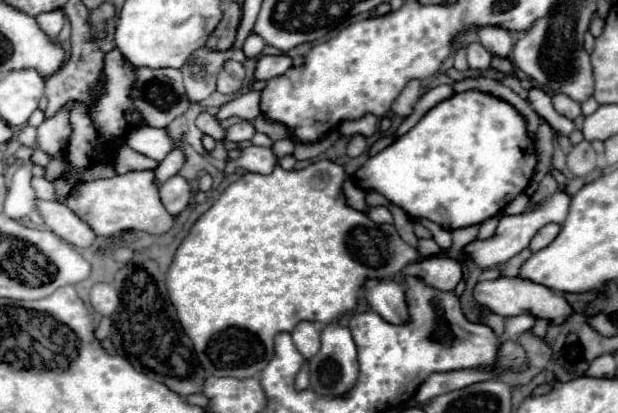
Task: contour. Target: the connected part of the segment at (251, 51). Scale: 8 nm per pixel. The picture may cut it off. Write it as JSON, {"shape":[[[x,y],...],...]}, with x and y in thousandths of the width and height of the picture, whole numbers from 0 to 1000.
{"shape":[[[406,77],[406,82],[400,87],[396,107],[393,107],[393,126],[396,126],[396,136],[400,136],[400,140],[413,140],[413,136],[419,136],[419,131],[422,131],[426,111],[429,111],[426,92],[422,92],[419,82]]]}

